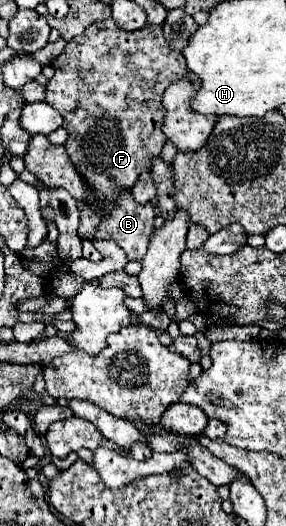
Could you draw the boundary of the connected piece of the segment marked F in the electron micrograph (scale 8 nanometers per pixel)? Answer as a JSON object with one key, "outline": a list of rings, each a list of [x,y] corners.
{"outline":[[[113,19],[95,21],[83,35],[71,39],[63,53],[53,61],[55,75],[47,83],[47,103],[53,105],[61,117],[63,127],[69,129],[65,147],[75,169],[101,193],[107,201],[113,201],[121,189],[131,189],[143,171],[153,167],[153,157],[157,157],[167,141],[163,133],[165,107],[161,103],[163,91],[185,77],[187,65],[185,57],[165,43],[163,31],[157,25],[147,25],[141,31],[123,31]]]}

